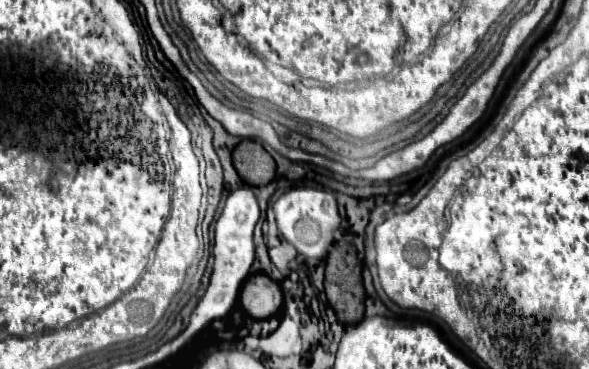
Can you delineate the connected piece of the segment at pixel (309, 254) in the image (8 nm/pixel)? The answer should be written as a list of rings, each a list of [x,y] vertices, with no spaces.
[[[294,186],[288,192],[285,191],[280,198],[270,200],[266,210],[266,222],[268,231],[265,240],[268,240],[272,230],[280,230],[280,234],[306,258],[324,258],[328,256],[328,250],[334,244],[334,232],[340,226],[338,202],[335,194],[324,188]]]

